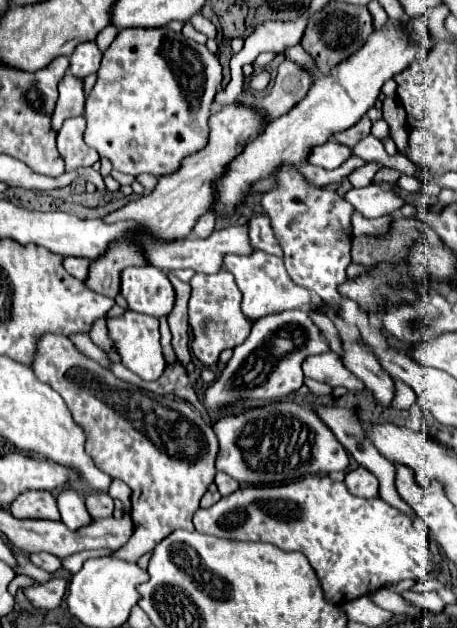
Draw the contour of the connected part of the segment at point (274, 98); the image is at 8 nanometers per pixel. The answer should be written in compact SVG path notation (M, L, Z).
M284 59L278 67L278 77L272 87L272 91L266 97L254 97L250 93L240 95L240 103L244 105L254 105L258 109L264 109L272 119L288 113L310 89L312 85L312 75L298 67L294 61Z

